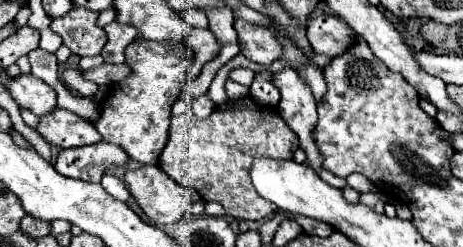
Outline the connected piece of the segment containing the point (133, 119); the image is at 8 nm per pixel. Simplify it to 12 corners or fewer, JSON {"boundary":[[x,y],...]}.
{"boundary":[[133,40],[111,86],[103,142],[157,164],[191,50]]}

